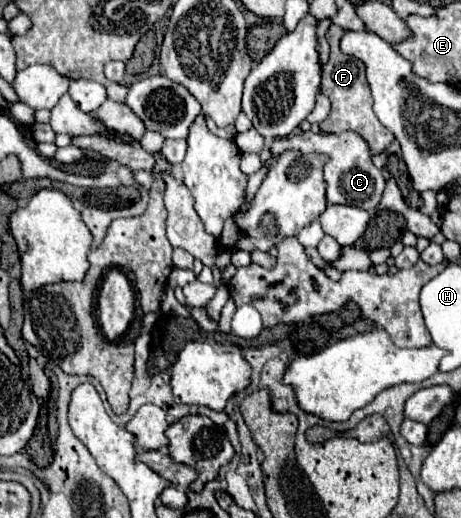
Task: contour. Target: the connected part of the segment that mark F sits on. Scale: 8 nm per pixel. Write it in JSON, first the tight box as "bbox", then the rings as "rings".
{"bbox":[321,25,395,155],"rings":[[[331,25],[325,39],[329,41],[331,53],[329,53],[329,61],[323,65],[323,83],[321,83],[321,93],[327,95],[331,99],[331,113],[329,117],[321,123],[321,131],[323,133],[341,133],[341,131],[355,131],[359,133],[371,147],[371,153],[377,155],[383,149],[387,149],[391,145],[391,141],[395,137],[391,137],[391,131],[381,125],[381,121],[375,117],[373,113],[373,101],[371,101],[371,89],[367,85],[365,79],[365,65],[363,61],[341,53],[339,41],[343,37],[345,29],[339,25]]]}

